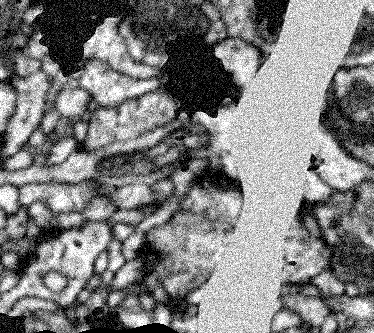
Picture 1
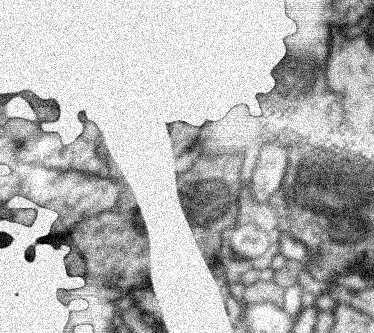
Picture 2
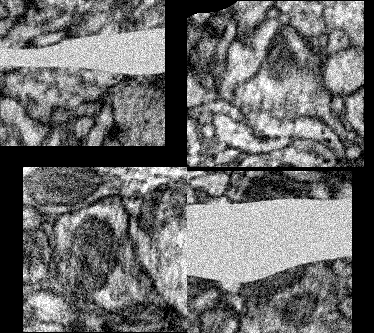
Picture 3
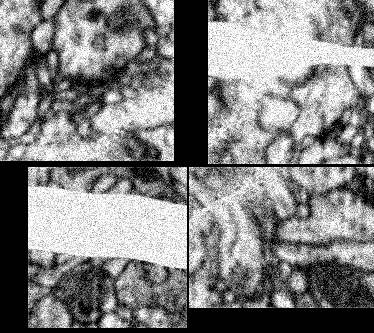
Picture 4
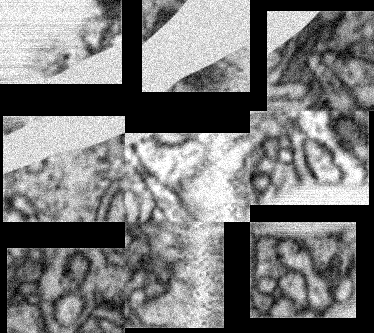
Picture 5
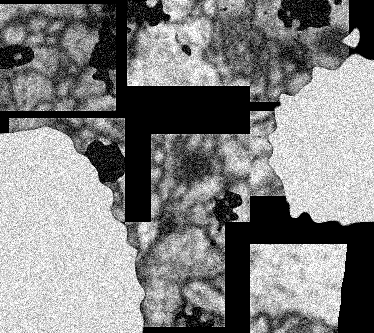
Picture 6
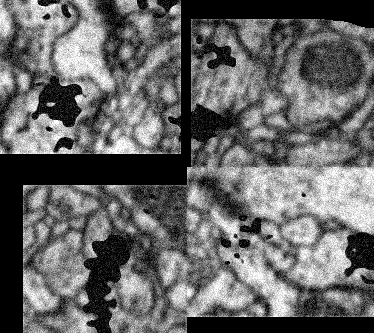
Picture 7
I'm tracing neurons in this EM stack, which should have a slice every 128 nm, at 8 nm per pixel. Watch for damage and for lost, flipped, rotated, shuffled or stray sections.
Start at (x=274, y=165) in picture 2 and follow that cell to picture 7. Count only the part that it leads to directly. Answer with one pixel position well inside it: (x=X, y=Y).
(x=64, y=203)

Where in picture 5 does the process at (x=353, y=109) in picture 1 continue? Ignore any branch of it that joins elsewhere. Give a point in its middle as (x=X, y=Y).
(x=359, y=21)

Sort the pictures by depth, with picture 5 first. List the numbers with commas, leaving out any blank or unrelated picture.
5, 4, 7, 6, 1, 3, 2

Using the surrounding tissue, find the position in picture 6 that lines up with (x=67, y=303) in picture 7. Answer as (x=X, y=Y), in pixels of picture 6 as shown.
(x=210, y=285)

